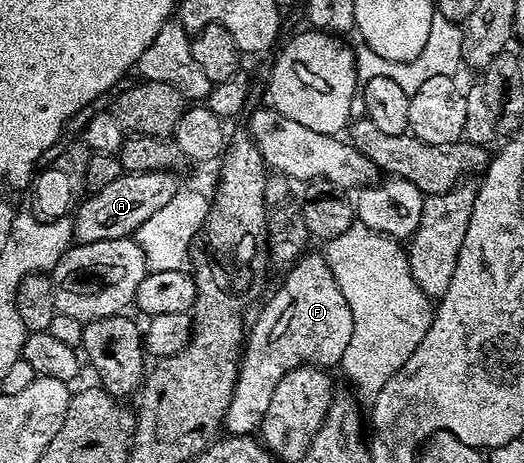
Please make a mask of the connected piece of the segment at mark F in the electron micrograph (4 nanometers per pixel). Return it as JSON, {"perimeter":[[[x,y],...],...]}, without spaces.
{"perimeter":[[[325,255],[305,256],[287,271],[291,272],[283,278],[274,297],[263,306],[254,325],[251,328],[249,325],[248,335],[244,340],[242,364],[238,368],[238,381],[224,421],[225,431],[229,435],[248,436],[261,429],[264,414],[268,414],[268,402],[272,402],[272,394],[276,386],[280,386],[280,378],[284,378],[284,374],[303,366],[333,369],[333,364],[334,367],[341,365],[344,350],[348,350],[348,341],[352,338],[352,310],[348,310],[348,302],[344,302],[344,294],[340,294],[340,286],[336,286],[336,278],[326,265]]]}

